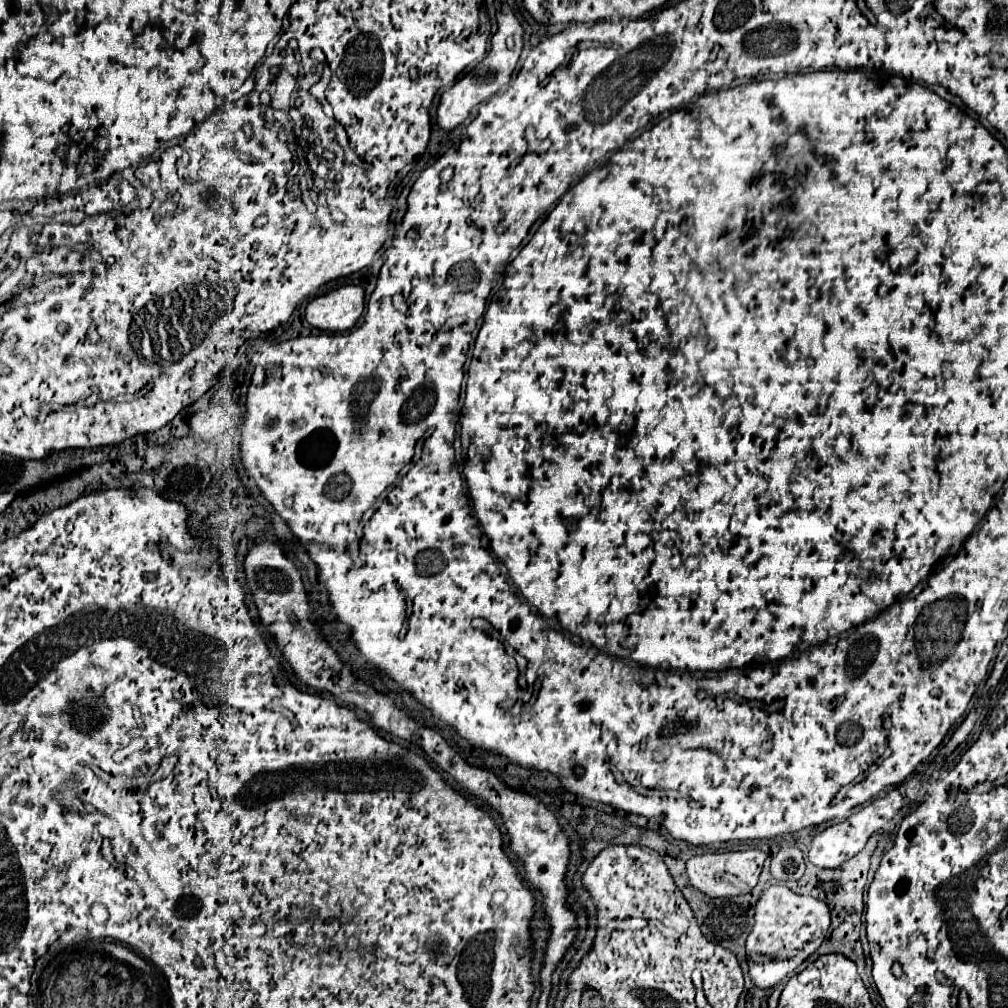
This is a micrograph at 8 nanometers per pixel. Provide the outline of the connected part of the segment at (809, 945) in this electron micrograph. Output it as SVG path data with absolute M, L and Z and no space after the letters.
M769 887L755 907L755 927L747 937L747 965L757 987L775 987L785 975L793 973L825 939L831 917L829 907L815 899L795 895L787 887Z

